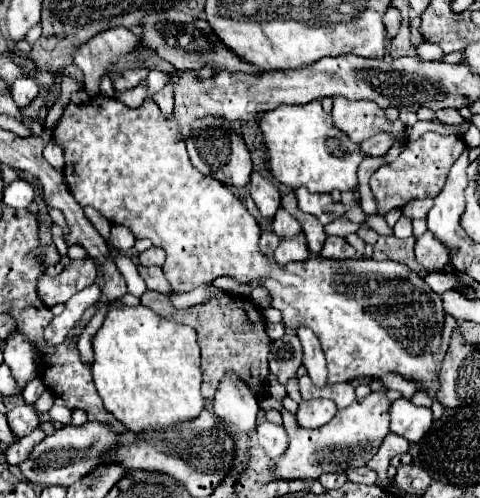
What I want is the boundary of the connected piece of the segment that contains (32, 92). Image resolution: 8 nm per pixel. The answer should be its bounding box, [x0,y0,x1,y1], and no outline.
[11,76,39,108]

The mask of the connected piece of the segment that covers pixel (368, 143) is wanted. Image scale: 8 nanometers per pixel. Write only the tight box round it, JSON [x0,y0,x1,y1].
[361,132,395,156]

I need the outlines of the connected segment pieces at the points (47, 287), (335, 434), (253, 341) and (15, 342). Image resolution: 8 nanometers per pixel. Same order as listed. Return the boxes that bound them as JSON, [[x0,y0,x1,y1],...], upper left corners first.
[[37,258,97,307],[273,392,389,480],[141,290,273,400],[3,332,37,394]]

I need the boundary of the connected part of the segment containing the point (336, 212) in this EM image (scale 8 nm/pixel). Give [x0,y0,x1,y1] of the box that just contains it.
[295,188,345,224]

